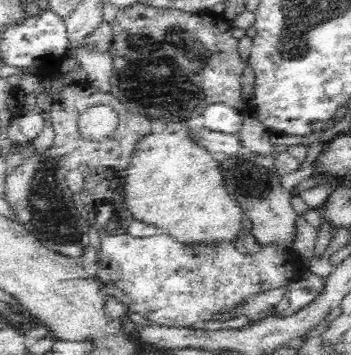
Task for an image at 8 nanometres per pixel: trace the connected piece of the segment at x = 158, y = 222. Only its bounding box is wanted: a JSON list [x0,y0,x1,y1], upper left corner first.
[126,121,246,245]

